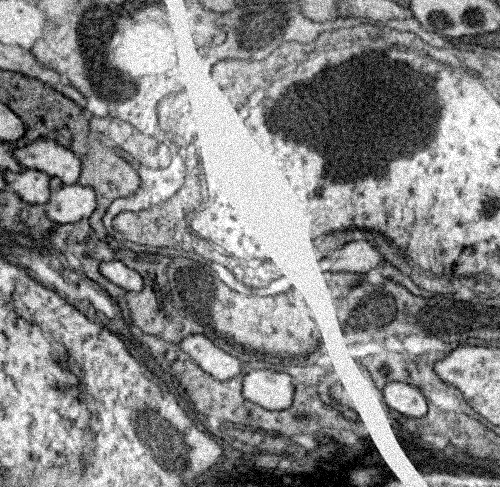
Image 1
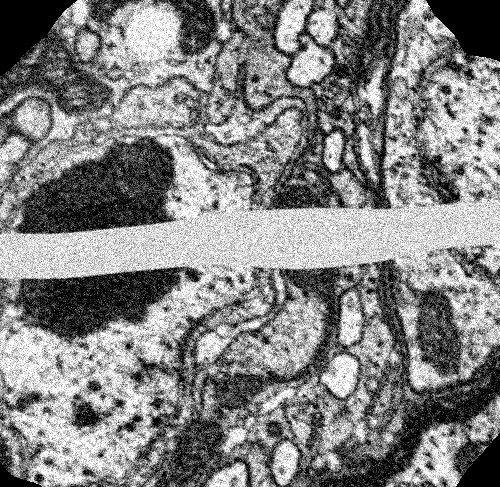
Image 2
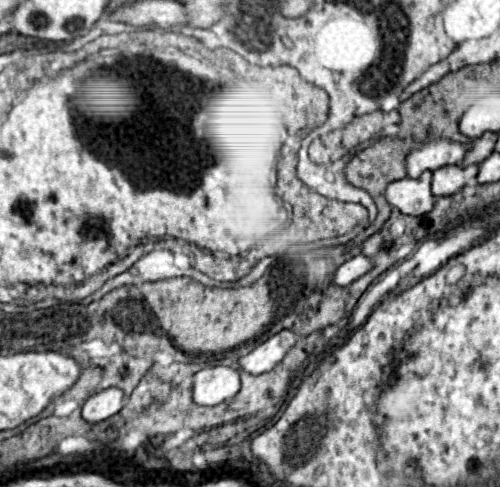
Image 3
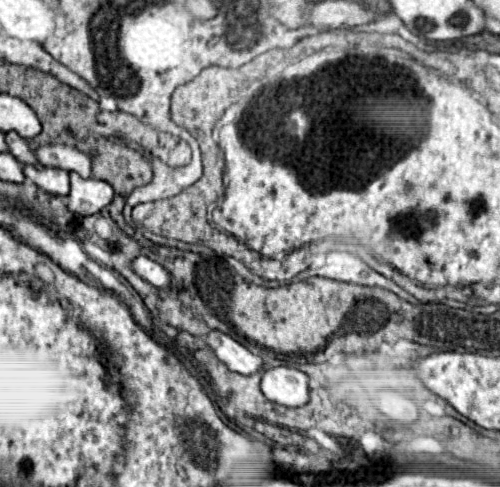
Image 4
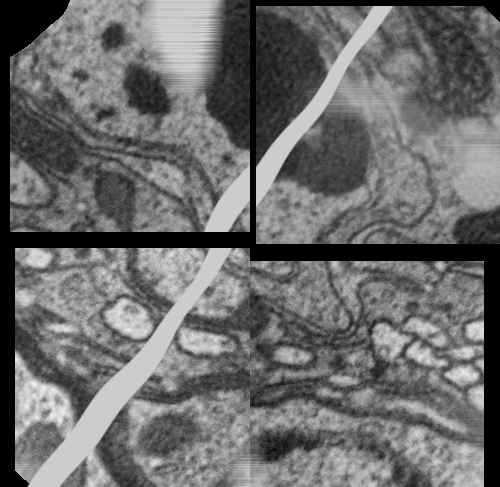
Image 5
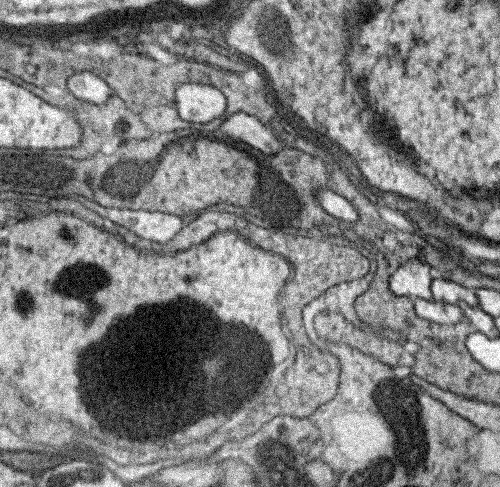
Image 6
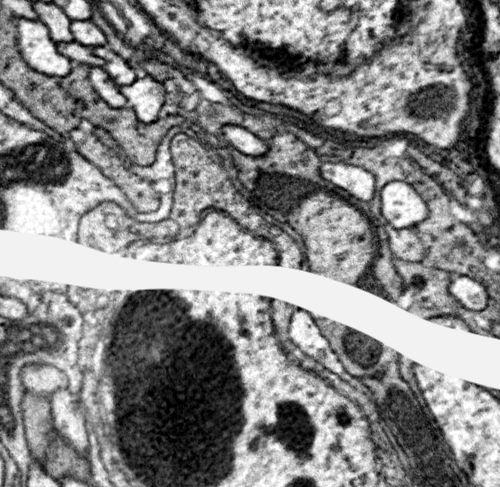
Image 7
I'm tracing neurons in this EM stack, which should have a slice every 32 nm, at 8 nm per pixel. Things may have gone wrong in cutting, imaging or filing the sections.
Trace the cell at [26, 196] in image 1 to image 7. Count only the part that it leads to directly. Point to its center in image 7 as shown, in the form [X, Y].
[120, 72]

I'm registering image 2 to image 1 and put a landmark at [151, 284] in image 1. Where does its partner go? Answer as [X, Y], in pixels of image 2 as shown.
[325, 174]

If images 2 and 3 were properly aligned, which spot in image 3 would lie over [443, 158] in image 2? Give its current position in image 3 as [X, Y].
[422, 356]

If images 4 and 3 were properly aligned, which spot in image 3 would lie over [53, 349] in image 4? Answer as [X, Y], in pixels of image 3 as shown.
[446, 349]

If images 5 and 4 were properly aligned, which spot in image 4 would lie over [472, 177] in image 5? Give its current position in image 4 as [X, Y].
[166, 44]

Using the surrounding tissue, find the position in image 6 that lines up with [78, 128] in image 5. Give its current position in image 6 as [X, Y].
[56, 207]

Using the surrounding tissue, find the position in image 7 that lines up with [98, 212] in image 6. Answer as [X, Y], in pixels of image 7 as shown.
[346, 380]

